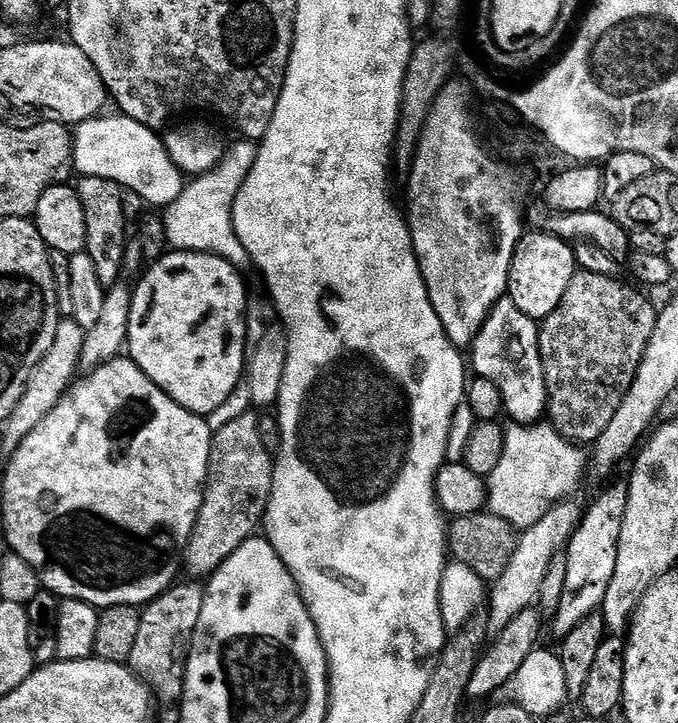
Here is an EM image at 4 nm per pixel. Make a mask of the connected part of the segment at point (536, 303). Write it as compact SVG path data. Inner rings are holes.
M528 230L520 237L510 262L508 275L507 299L522 310L531 320L542 322L562 302L562 294L566 294L566 286L576 276L576 265L573 245L567 240L560 240L550 233Z

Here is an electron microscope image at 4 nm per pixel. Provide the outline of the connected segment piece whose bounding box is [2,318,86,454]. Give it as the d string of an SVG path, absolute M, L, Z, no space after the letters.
M71 318L61 319L50 350L40 359L40 364L30 374L28 385L18 401L18 406L14 407L13 413L2 424L5 453L13 452L26 438L26 434L30 434L30 430L34 430L34 426L38 426L38 422L42 422L42 418L46 418L46 414L50 414L50 410L58 406L58 402L72 387L78 376L85 335L78 322Z

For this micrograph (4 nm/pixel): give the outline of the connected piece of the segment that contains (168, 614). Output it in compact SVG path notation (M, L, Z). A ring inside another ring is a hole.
M196 582L177 583L163 592L157 600L151 600L140 612L138 638L134 650L126 662L132 673L148 685L153 697L164 704L179 705L184 697L184 666L188 659L188 648L179 648L180 640L187 641L194 628L194 618L200 614L202 588Z

